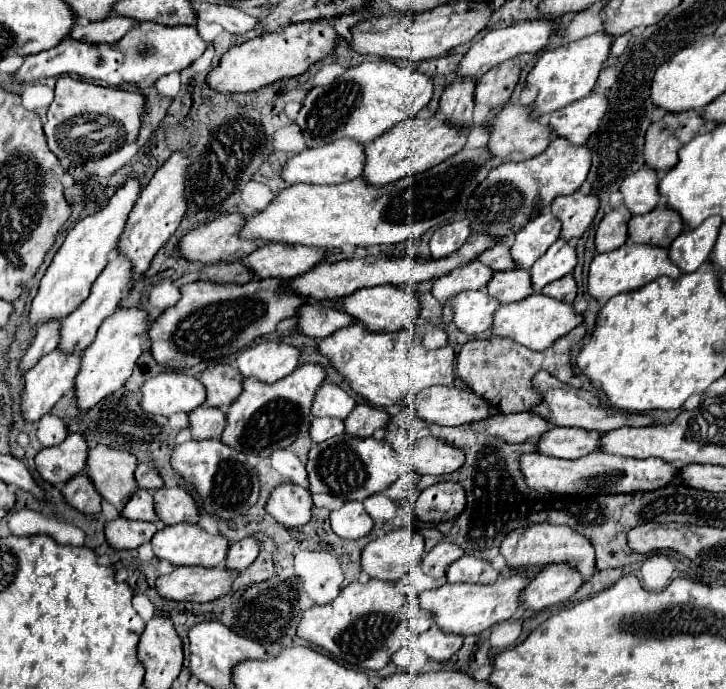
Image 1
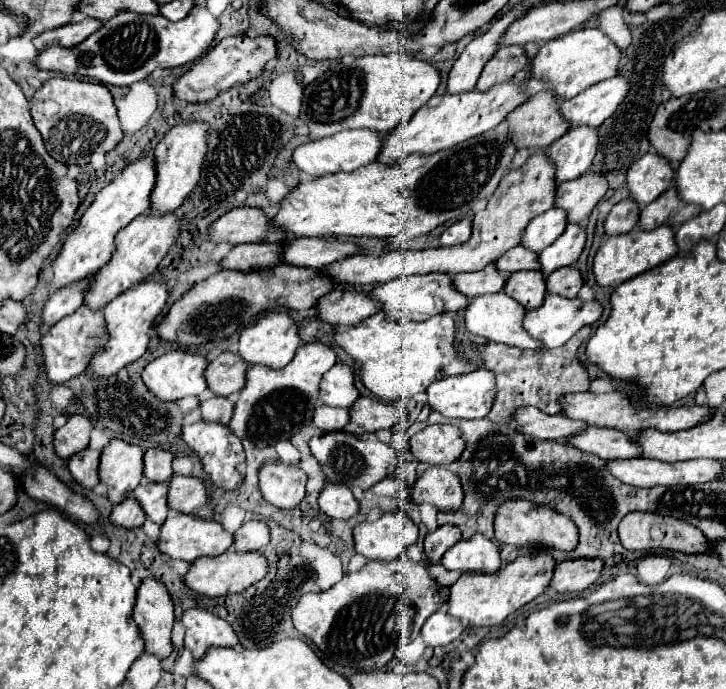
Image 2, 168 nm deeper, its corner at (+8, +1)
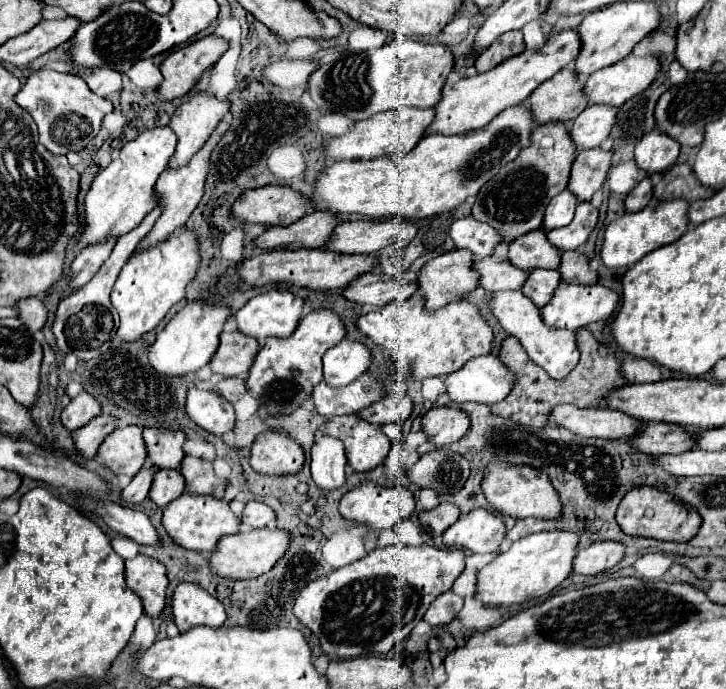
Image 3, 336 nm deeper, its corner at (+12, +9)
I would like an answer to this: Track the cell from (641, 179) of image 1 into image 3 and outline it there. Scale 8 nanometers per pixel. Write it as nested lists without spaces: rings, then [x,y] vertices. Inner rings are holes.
[[[652,130],[636,144],[634,162],[648,176],[654,176],[672,168],[678,160],[678,154],[680,154],[680,144],[676,140],[658,130]]]

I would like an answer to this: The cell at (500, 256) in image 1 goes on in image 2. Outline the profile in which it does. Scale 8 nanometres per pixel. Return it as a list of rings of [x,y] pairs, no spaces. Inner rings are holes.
[[[516,246],[516,248],[508,250],[504,256],[500,256],[496,266],[500,266],[500,270],[506,272],[506,276],[520,272],[520,270],[540,270],[538,254],[524,246]]]

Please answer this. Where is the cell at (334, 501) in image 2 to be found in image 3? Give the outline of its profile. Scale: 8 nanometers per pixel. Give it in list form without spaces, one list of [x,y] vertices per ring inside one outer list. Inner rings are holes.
[[[318,436],[312,446],[312,478],[324,492],[340,490],[346,484],[346,454],[344,444],[330,436]]]

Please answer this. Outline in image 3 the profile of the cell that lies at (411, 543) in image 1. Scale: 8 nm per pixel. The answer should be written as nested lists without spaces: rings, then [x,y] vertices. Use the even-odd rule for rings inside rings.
[[[360,484],[358,488],[354,488],[352,492],[348,492],[342,500],[340,500],[340,514],[346,520],[352,520],[356,524],[366,526],[372,532],[382,532],[382,530],[390,530],[394,528],[400,520],[408,520],[414,512],[414,496],[410,492],[410,488],[404,486],[394,486],[394,488],[382,488],[376,484]]]

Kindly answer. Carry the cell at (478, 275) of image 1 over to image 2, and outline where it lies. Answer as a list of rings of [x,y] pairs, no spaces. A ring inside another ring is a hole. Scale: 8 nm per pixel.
[[[488,264],[478,272],[462,272],[454,276],[456,290],[460,290],[468,300],[482,294],[502,292],[504,284],[506,284],[506,278],[500,274],[496,264]]]

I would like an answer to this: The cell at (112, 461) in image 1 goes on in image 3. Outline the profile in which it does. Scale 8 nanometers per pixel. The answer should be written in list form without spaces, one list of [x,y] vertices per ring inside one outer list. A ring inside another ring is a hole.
[[[138,426],[114,430],[102,442],[98,456],[104,460],[104,466],[110,468],[114,474],[128,474],[130,478],[134,478],[146,462],[142,430]]]

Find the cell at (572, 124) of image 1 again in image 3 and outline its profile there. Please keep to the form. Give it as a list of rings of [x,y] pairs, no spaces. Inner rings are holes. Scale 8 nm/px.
[[[626,56],[622,62],[616,62],[608,68],[602,68],[600,72],[594,72],[592,76],[588,76],[586,84],[584,84],[584,94],[588,96],[590,104],[606,104],[606,106],[622,106],[624,100],[644,92],[652,80],[656,78],[660,70],[660,64],[654,56]]]

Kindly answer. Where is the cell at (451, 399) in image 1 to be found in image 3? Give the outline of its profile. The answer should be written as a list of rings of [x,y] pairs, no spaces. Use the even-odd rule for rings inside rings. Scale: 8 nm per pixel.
[[[488,354],[468,360],[464,368],[448,374],[444,378],[444,386],[448,398],[456,404],[496,404],[512,390],[512,378],[512,372],[508,372],[508,368],[494,354]]]

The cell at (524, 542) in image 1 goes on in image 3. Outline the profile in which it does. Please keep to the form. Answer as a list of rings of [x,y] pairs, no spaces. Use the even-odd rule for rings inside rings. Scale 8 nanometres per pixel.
[[[508,462],[488,464],[482,480],[482,490],[488,504],[502,516],[556,520],[560,518],[560,512],[562,512],[560,498],[552,488],[552,484],[548,482],[548,476],[544,476],[542,472],[536,472],[530,466],[512,466]]]

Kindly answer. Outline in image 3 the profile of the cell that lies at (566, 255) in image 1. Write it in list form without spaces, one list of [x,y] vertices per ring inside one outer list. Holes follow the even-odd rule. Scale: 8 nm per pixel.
[[[580,202],[574,214],[574,220],[564,228],[556,228],[548,232],[546,236],[552,242],[552,246],[560,248],[560,252],[576,250],[588,240],[590,232],[596,226],[596,220],[598,220],[598,208],[590,206],[590,202]]]

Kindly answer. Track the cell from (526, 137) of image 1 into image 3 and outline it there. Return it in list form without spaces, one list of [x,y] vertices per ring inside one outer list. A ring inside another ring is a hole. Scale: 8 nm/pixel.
[[[564,68],[528,96],[528,106],[532,120],[538,126],[550,122],[568,124],[588,106],[588,100],[582,94],[582,84],[576,74],[570,68]]]

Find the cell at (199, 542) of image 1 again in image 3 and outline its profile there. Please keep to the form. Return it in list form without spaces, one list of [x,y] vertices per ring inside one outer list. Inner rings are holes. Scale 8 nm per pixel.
[[[182,494],[180,498],[172,500],[172,504],[168,504],[164,508],[162,526],[164,526],[166,534],[172,538],[174,544],[178,544],[178,546],[182,546],[186,550],[212,552],[216,548],[216,542],[222,536],[236,534],[240,530],[240,518],[230,510],[228,504],[224,504],[218,498]]]

